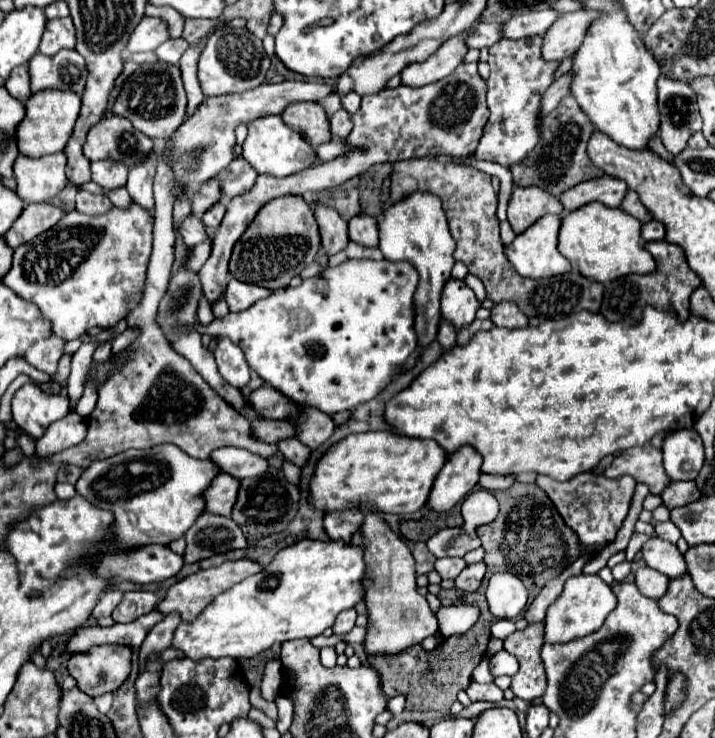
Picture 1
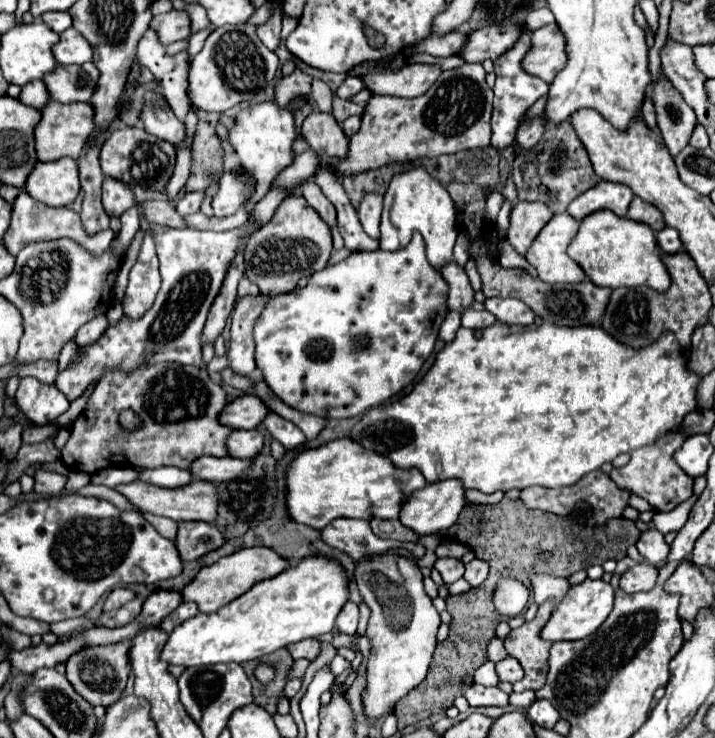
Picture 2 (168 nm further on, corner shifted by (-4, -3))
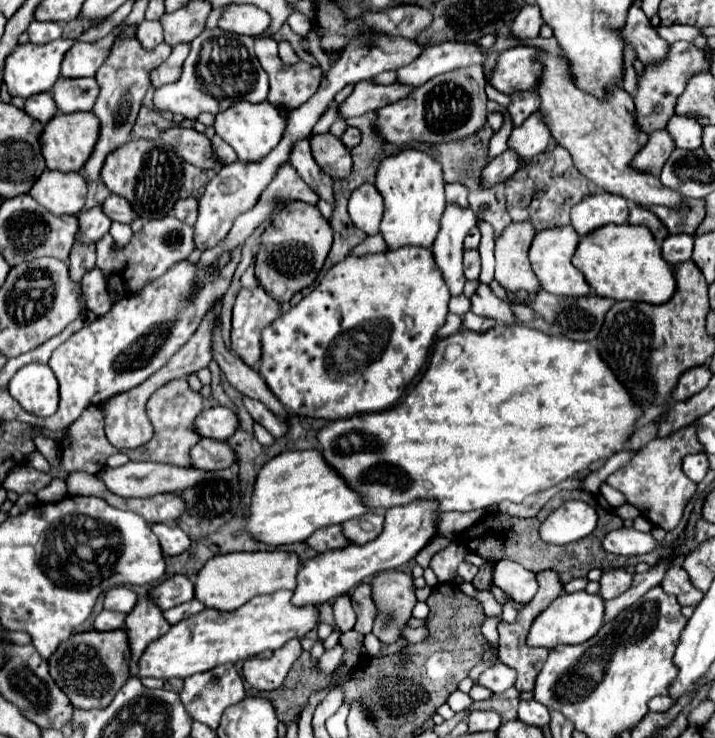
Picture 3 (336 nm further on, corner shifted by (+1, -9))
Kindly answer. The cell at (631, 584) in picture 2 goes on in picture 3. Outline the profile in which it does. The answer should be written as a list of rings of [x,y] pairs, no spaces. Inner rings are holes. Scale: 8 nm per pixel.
[[[611,569],[611,571],[605,571],[599,579],[599,597],[603,597],[605,601],[607,599],[613,599],[621,593],[625,593],[629,589],[629,583],[633,581],[631,579],[633,575],[625,569]]]

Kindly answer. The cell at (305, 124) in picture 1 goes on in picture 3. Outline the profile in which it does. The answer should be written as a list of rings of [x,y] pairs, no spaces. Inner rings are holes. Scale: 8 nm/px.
[[[331,133],[311,137],[313,159],[321,167],[321,171],[333,179],[345,179],[351,175],[353,159],[351,151]]]

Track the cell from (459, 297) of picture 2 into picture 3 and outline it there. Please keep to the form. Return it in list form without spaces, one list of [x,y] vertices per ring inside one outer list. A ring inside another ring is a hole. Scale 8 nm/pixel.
[[[447,203],[441,215],[441,229],[431,247],[437,265],[443,271],[443,279],[451,291],[451,295],[463,293],[463,239],[475,227],[477,217],[469,207],[461,207],[457,203]]]

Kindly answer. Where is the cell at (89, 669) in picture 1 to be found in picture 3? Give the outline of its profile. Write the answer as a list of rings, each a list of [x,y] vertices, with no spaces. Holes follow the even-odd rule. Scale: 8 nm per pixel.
[[[125,629],[117,631],[83,631],[73,633],[63,641],[57,651],[49,657],[49,675],[57,687],[69,697],[71,705],[77,709],[101,709],[107,707],[115,693],[129,679],[129,661],[131,649]]]

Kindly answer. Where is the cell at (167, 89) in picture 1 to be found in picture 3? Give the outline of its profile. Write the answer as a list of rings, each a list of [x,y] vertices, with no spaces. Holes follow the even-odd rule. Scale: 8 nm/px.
[[[173,127],[169,131],[163,133],[161,141],[165,145],[171,145],[179,151],[179,155],[201,169],[217,169],[219,167],[219,159],[213,153],[213,145],[211,139],[205,137],[205,133],[197,133],[195,129],[181,129],[181,127]]]

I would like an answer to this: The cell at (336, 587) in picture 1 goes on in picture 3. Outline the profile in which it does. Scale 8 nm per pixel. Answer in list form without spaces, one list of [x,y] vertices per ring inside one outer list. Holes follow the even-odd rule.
[[[275,591],[271,595],[255,595],[249,603],[235,611],[203,609],[201,613],[171,625],[155,643],[143,651],[135,675],[137,677],[191,677],[195,673],[209,671],[221,663],[235,663],[239,659],[255,657],[263,651],[275,651],[293,637],[305,637],[317,625],[315,607],[293,607],[293,591]]]

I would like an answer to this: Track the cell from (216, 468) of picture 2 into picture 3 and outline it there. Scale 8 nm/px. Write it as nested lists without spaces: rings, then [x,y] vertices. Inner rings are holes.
[[[129,461],[123,467],[111,469],[105,467],[97,473],[97,477],[107,485],[109,491],[113,491],[115,495],[121,497],[151,497],[157,493],[181,493],[185,487],[193,487],[193,483],[199,483],[203,479],[205,471],[195,469],[195,467],[173,467],[173,465],[165,465],[165,463],[137,463],[137,461]]]

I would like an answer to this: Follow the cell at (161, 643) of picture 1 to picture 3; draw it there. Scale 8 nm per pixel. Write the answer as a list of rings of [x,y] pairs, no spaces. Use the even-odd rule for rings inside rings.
[[[191,599],[191,601],[187,601],[187,603],[181,603],[181,605],[177,605],[177,607],[169,609],[169,611],[165,611],[163,615],[165,615],[165,619],[173,625],[173,623],[185,619],[185,617],[191,617],[191,615],[195,615],[195,613],[201,613],[203,609],[205,609],[205,605],[203,605],[201,601]]]

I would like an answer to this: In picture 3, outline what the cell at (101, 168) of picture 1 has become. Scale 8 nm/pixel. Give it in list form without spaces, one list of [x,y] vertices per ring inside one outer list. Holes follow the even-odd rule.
[[[91,207],[91,209],[83,209],[79,215],[79,241],[83,245],[89,243],[97,243],[111,227],[109,217],[101,211],[101,207]]]

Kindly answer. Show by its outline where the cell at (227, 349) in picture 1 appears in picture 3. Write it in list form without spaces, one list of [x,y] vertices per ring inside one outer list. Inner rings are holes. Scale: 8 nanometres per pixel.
[[[261,287],[241,289],[233,307],[231,349],[255,367],[261,359],[261,331],[281,317],[281,305]]]

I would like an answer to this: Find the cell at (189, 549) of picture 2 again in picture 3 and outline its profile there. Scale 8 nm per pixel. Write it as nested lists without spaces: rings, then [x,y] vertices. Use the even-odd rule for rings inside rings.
[[[155,523],[151,525],[151,531],[157,535],[161,551],[165,555],[179,555],[191,547],[191,539],[173,523]]]

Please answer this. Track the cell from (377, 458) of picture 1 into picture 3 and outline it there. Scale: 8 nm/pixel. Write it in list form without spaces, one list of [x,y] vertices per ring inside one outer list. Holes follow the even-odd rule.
[[[285,451],[259,471],[245,531],[255,541],[281,547],[305,541],[321,527],[361,517],[367,511],[369,509],[357,499],[355,491],[349,491],[349,487],[345,489],[345,481],[321,459],[319,451]]]

